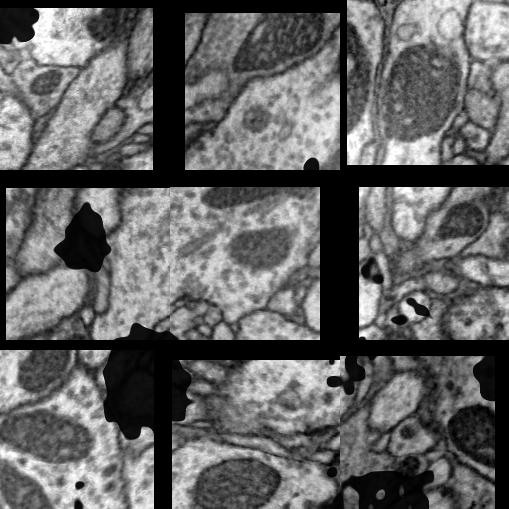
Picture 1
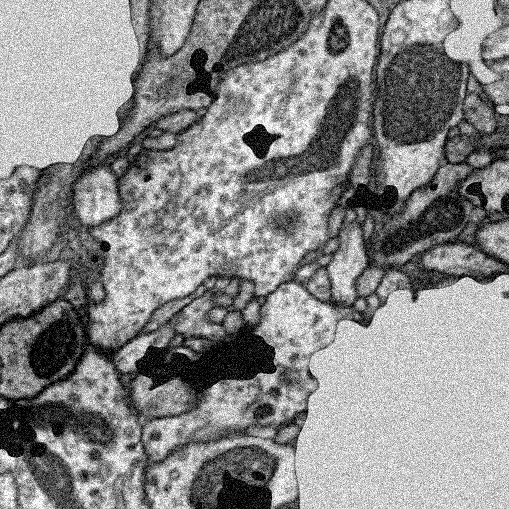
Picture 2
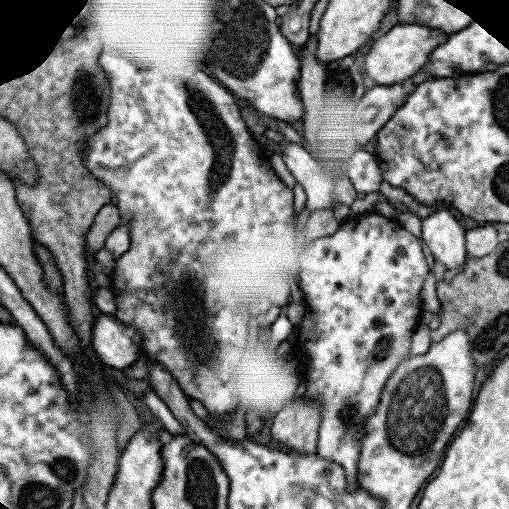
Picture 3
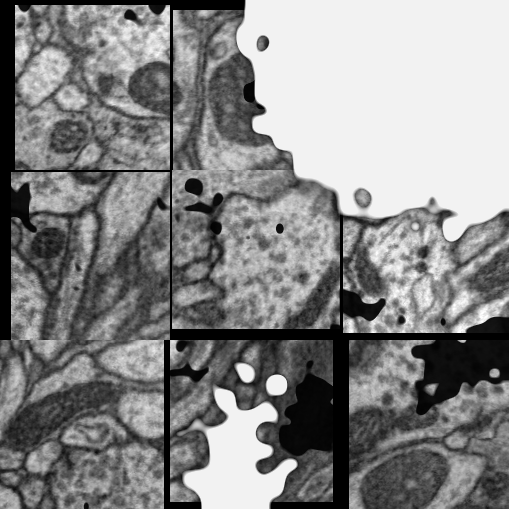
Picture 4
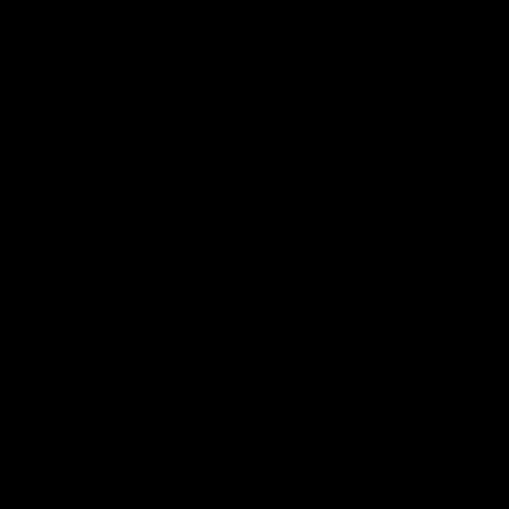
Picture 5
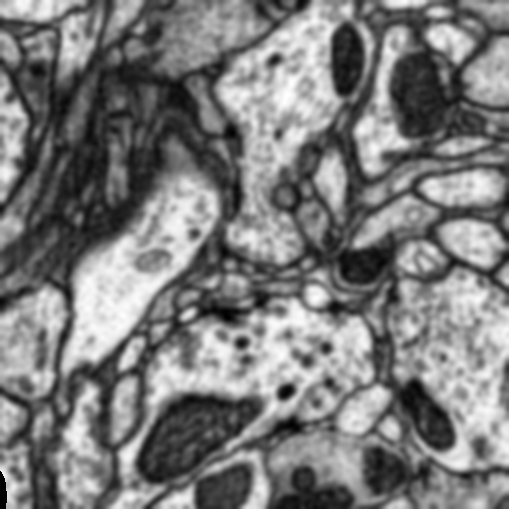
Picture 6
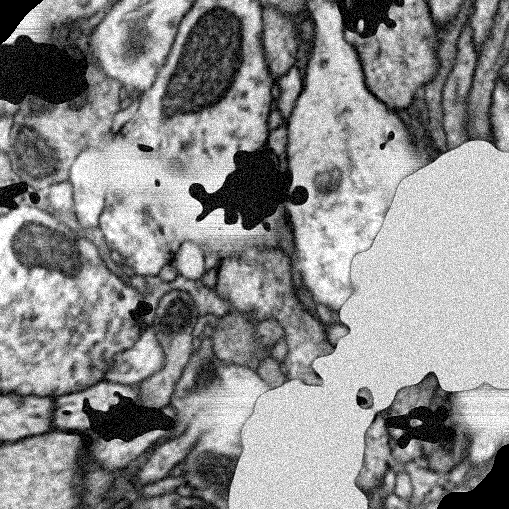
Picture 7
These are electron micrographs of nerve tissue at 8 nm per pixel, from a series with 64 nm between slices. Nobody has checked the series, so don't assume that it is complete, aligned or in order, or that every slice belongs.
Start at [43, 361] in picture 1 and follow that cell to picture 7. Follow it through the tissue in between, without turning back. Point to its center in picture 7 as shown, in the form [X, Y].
[396, 42]

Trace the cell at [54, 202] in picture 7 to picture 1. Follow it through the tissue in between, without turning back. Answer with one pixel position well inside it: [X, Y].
[409, 438]

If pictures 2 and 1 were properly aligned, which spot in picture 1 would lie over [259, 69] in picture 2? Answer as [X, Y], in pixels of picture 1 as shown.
[273, 78]

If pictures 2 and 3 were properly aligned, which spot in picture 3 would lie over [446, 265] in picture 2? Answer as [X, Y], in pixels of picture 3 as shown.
[379, 116]

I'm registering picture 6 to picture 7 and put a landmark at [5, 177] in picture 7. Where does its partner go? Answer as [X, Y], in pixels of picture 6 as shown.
[416, 483]

